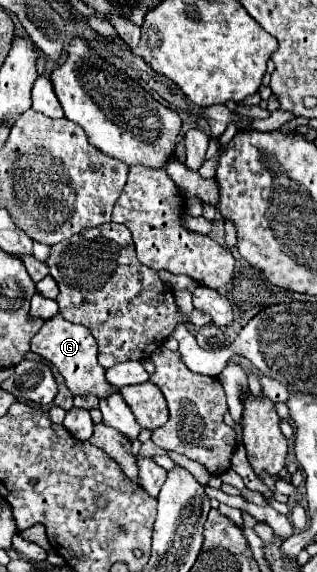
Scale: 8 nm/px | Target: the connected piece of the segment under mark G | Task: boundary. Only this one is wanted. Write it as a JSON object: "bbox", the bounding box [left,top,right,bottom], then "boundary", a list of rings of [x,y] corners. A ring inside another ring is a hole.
{"bbox":[31,315,119,399],"boundary":[[[57,315],[51,321],[45,321],[39,333],[31,339],[31,351],[57,367],[57,371],[65,377],[65,385],[73,397],[95,395],[99,399],[105,399],[111,393],[119,393],[119,389],[105,379],[105,369],[97,361],[97,341],[83,325],[63,321],[63,317]]]}

